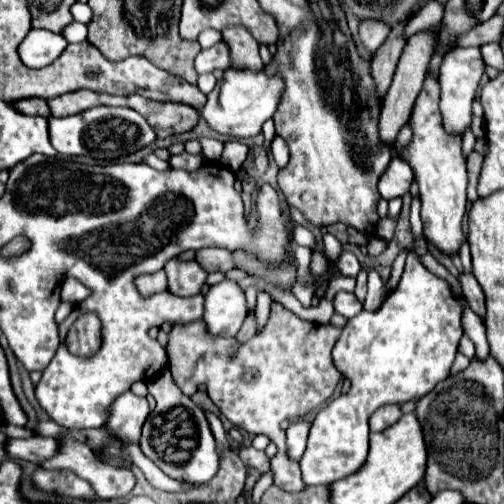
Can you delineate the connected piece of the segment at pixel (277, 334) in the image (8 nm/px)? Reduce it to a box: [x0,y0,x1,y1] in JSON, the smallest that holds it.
[167,302,343,492]

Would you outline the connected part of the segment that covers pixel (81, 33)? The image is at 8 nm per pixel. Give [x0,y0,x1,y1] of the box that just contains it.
[63,22,87,42]

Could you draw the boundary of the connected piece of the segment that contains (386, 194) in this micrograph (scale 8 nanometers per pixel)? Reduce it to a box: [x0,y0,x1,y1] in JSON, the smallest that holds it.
[379,158,413,200]

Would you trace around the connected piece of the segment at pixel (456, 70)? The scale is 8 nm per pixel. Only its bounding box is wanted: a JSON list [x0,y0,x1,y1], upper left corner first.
[439,48,485,136]

